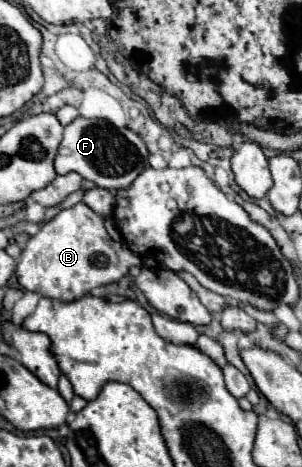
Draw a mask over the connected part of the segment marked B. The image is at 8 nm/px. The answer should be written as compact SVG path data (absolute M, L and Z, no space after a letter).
M78 202L76 206L58 212L28 240L20 254L16 276L24 290L70 302L86 296L96 286L118 282L134 266L140 268L142 260L124 244L110 240L102 216L90 210L84 202Z

